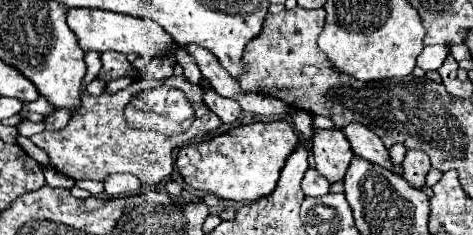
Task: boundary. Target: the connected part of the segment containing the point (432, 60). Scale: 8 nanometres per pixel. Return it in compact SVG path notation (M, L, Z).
M425 46L423 52L417 56L417 66L423 68L425 72L427 70L437 70L443 64L449 50L451 50L449 46Z

